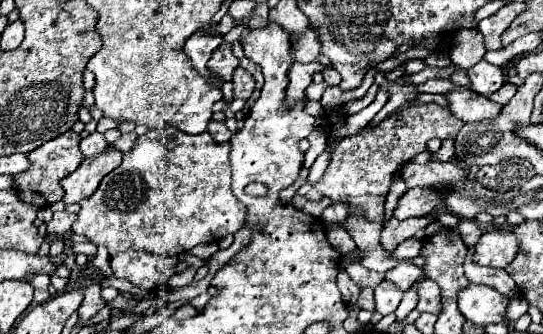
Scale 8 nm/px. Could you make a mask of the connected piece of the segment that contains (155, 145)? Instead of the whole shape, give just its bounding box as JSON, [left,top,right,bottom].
[73,127,247,257]

